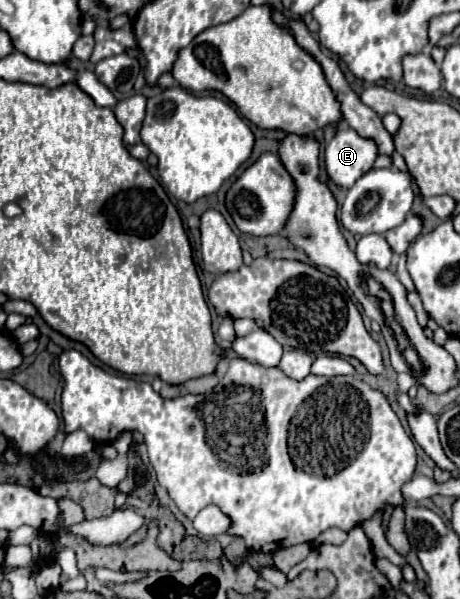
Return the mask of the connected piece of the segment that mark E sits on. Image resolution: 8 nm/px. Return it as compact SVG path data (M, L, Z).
M353 128L337 130L335 138L325 148L325 170L341 188L351 188L359 176L369 172L379 156L373 138L359 136Z

